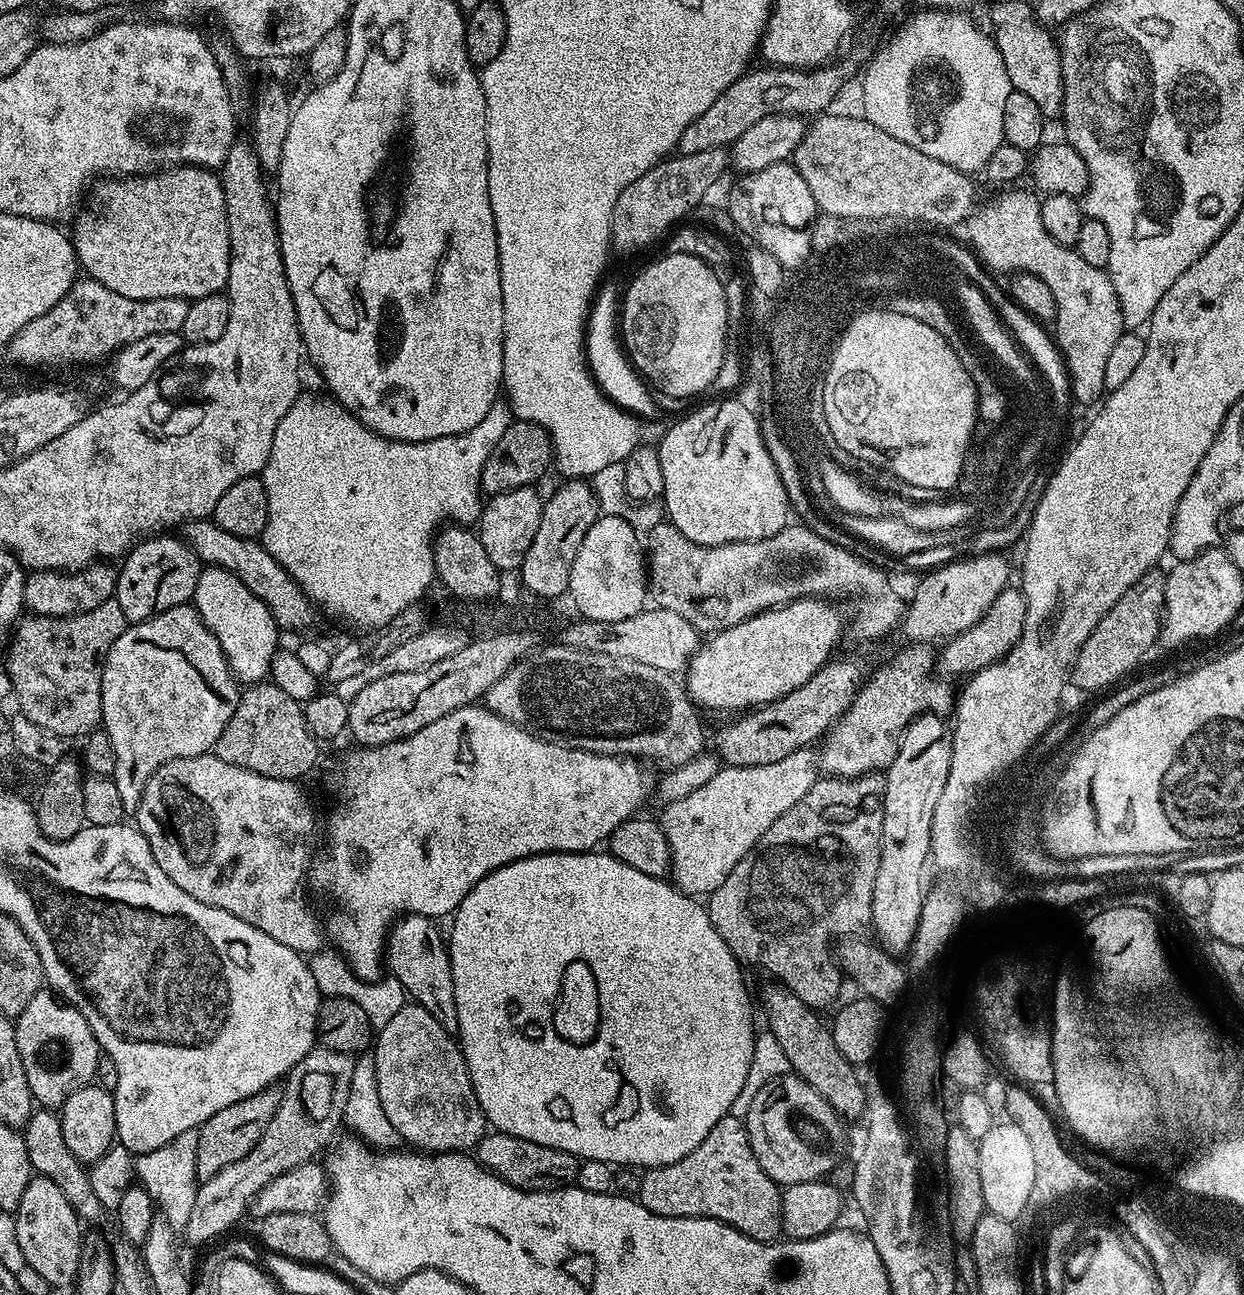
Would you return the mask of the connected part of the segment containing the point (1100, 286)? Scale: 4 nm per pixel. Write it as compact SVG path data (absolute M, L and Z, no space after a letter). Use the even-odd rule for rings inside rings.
M1016 190L997 191L1000 192L997 196L990 197L985 204L983 201L973 211L967 225L972 235L972 248L980 255L984 268L993 273L1029 272L1050 286L1056 303L1054 343L1068 374L1071 399L1095 405L1106 392L1106 362L1110 350L1126 330L1114 282L1105 269L1090 266L1090 262L1082 259L1082 254L1054 242L1054 238L1046 234L1040 200L1031 191L1012 191Z

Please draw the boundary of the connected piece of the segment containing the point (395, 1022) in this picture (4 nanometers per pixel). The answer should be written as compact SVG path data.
M415 1002L405 1003L394 1018L375 1033L372 1056L383 1113L405 1145L424 1154L468 1152L475 1149L486 1135L486 1121L472 1089L464 1053L460 1051L453 1033L447 1032L438 1018L430 1014L430 1010Z

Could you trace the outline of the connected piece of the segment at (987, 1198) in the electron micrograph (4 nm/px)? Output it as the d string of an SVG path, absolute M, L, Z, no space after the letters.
M997 1122L980 1140L978 1146L978 1171L982 1177L982 1198L987 1211L998 1214L998 1218L1006 1218L1016 1222L1026 1202L1029 1201L1030 1190L1034 1183L1034 1154L1030 1147L1030 1138L1026 1138L1026 1130L1021 1130L1011 1122Z

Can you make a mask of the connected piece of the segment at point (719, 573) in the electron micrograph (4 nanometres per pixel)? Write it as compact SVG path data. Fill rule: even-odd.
M661 522L654 525L646 532L646 575L648 577L648 586L650 596L655 607L665 608L666 610L674 610L674 614L686 618L686 622L690 622L697 630L704 634L715 634L721 632L724 628L734 626L738 622L742 622L751 616L757 616L759 612L767 612L769 608L779 608L781 604L789 604L791 600L803 600L806 596L815 596L817 598L836 598L832 596L849 596L850 599L856 600L856 605L852 608L852 620L850 616L850 632L853 632L860 640L880 640L883 636L888 636L893 631L897 631L898 625L904 615L906 607L905 601L900 601L898 593L892 589L892 584L888 581L890 578L887 571L881 571L873 565L863 561L862 558L856 557L851 553L847 546L843 543L835 542L828 536L819 536L814 534L814 530L810 530L803 523L792 522L787 528L784 528L778 534L774 534L770 538L762 538L761 540L751 540L750 542L734 542L733 544L723 544L722 546L698 546L698 542L690 542L690 538L686 538L686 534L679 532L670 522Z

